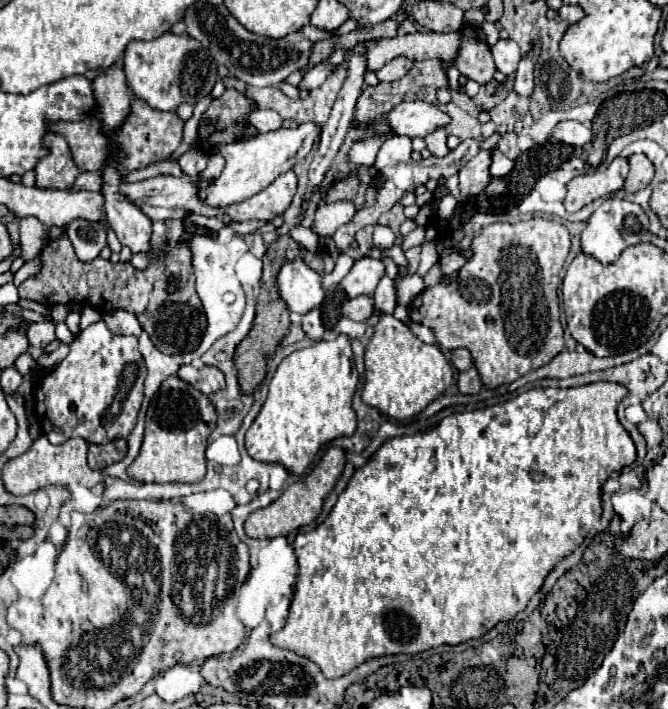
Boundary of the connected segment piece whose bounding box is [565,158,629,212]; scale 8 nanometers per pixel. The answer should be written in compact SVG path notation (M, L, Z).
M615 158L607 170L595 172L595 174L583 174L573 178L567 184L567 198L565 198L565 208L569 212L581 210L585 204L609 196L617 190L623 188L625 184L625 174L629 170L627 158Z

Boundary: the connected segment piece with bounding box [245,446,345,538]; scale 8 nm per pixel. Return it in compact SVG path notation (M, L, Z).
M337 446L329 448L323 454L321 462L305 478L301 478L299 482L291 484L283 492L283 496L279 500L275 500L273 504L253 512L247 518L247 522L245 522L245 532L251 538L277 538L277 536L287 536L289 532L311 524L319 516L319 512L323 508L323 502L325 502L327 494L333 490L333 486L339 480L339 476L343 474L343 468L345 468L345 450L337 448Z

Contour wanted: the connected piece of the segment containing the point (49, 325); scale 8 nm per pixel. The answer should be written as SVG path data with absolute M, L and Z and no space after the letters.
M41 322L41 324L31 324L27 328L27 338L31 342L31 346L43 350L49 342L55 340L55 324L53 322Z

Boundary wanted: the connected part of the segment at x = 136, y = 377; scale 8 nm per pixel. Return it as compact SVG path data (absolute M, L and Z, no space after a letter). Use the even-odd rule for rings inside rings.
M103 320L87 326L71 344L71 352L67 354L67 358L59 362L53 370L39 376L39 384L35 388L35 402L37 416L47 432L47 440L51 444L63 444L69 438L81 436L93 444L107 444L115 438L127 438L137 422L137 414L143 402L145 376L147 368L141 352L137 350L135 336L117 336L107 328Z

